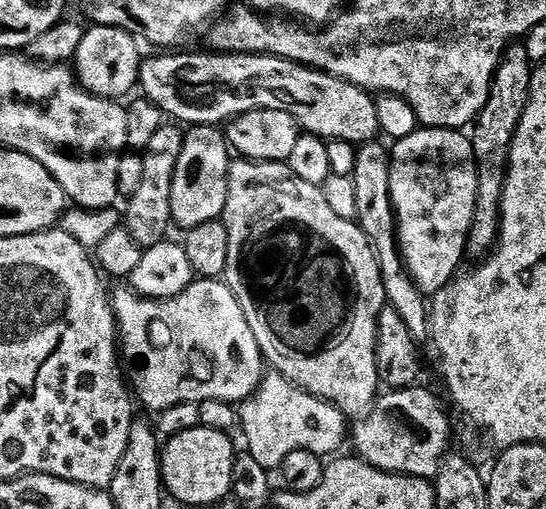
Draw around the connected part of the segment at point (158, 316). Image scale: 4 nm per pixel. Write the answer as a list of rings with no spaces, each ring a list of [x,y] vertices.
[[[194,279],[183,294],[159,301],[147,300],[122,286],[114,296],[112,293],[111,307],[119,333],[119,352],[127,365],[132,395],[140,407],[142,404],[150,408],[153,414],[163,413],[182,403],[200,405],[204,400],[242,402],[253,395],[263,379],[263,357],[255,338],[251,338],[247,330],[247,318],[243,318],[238,293],[220,279]]]

